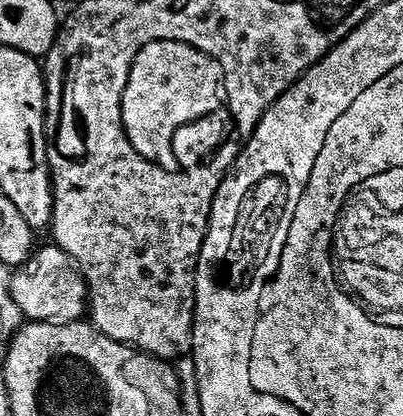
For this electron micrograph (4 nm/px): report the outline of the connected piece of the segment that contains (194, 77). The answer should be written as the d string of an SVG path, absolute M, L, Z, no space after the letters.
M153 39L134 52L121 88L120 115L125 138L144 159L177 171L180 166L171 149L173 133L181 124L218 110L221 66L217 59L186 42Z

